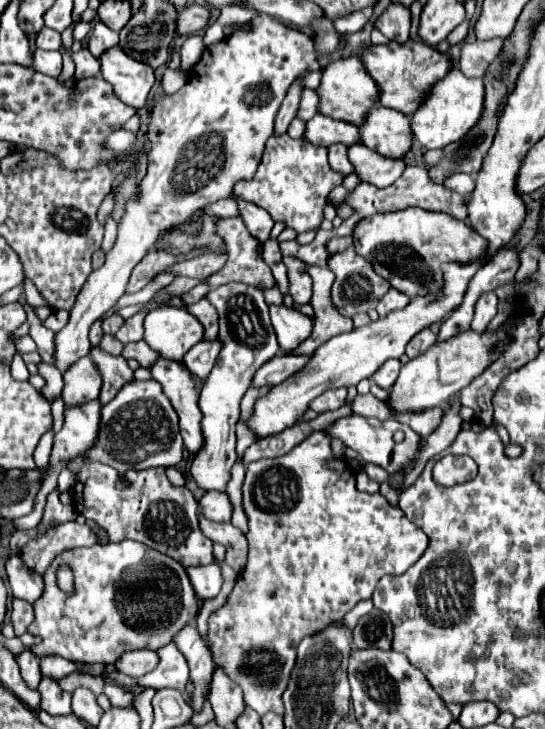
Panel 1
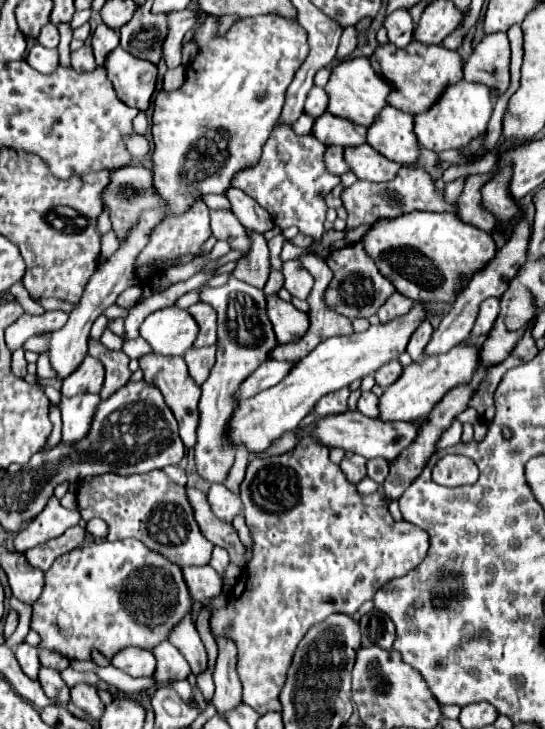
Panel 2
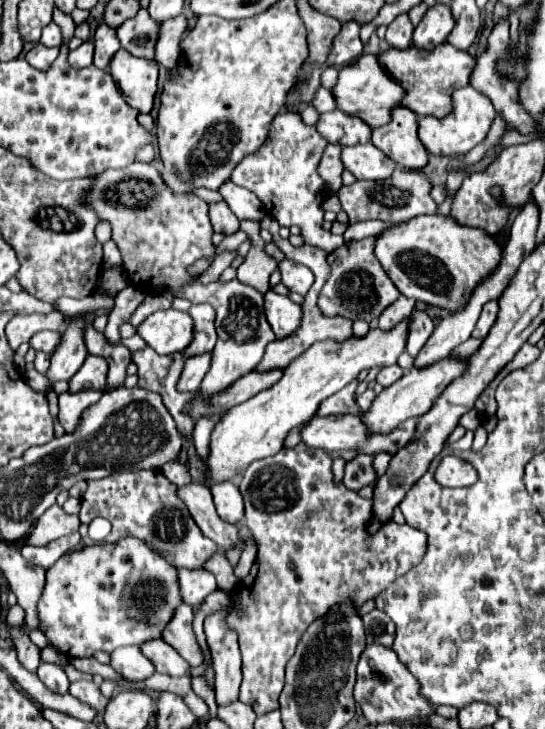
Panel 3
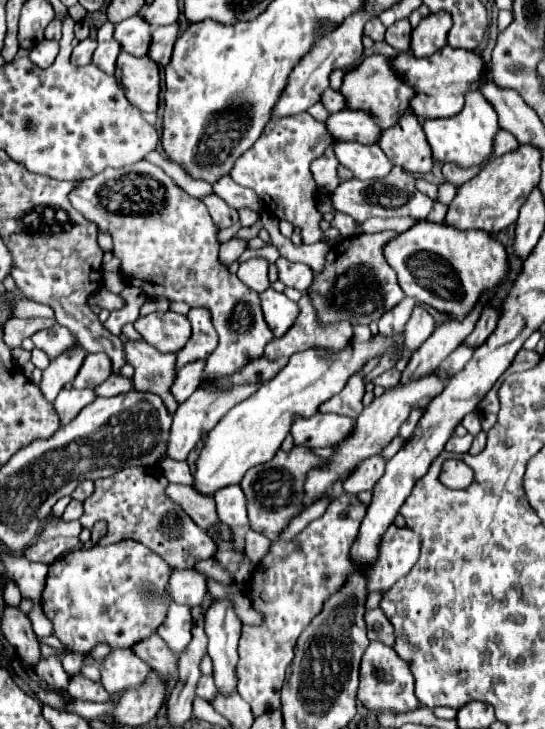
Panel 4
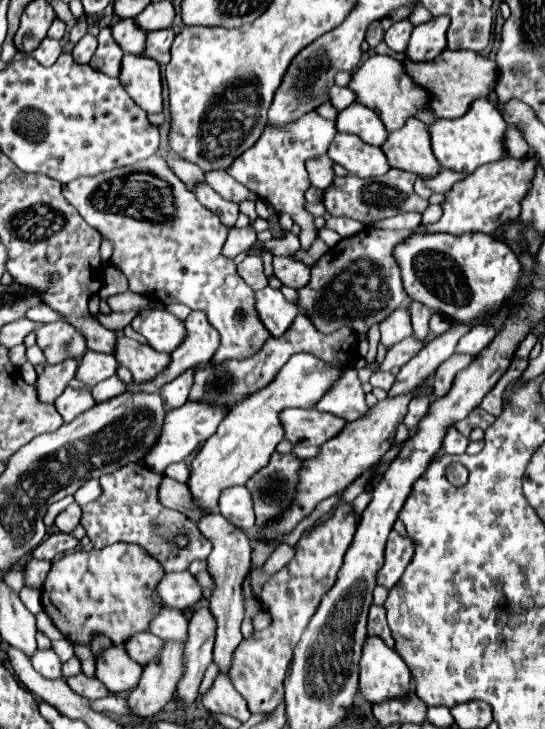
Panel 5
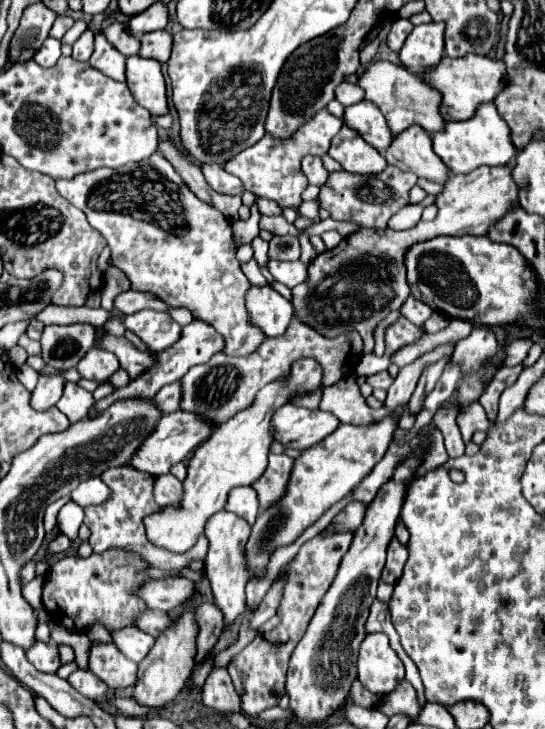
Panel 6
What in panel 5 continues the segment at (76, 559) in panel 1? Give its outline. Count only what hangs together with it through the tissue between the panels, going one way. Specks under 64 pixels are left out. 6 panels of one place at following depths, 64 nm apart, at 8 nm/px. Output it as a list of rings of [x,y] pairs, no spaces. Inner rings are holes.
[[[112,544],[90,552],[76,550],[52,562],[42,586],[42,608],[56,628],[74,642],[90,642],[92,632],[102,632],[120,646],[130,636],[146,632],[150,624],[146,618],[160,612],[154,588],[164,574],[164,568],[134,544]],[[136,610],[144,620],[136,620]]]

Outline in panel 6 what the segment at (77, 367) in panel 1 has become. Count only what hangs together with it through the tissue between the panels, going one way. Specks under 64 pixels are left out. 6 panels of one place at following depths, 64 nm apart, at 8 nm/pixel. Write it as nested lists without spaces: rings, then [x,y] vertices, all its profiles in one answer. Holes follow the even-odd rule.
[[[100,348],[88,350],[88,354],[78,364],[78,372],[82,374],[82,378],[98,380],[98,382],[106,382],[118,368],[120,368],[120,364],[118,364],[116,356],[112,356],[112,352],[108,352],[108,350],[100,350]]]

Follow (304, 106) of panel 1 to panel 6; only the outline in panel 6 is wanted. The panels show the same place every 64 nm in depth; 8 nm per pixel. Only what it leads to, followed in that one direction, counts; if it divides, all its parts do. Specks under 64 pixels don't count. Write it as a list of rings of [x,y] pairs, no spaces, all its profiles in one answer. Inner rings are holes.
[[[342,82],[340,88],[336,88],[336,100],[344,106],[352,106],[364,100],[364,90],[358,84],[350,84],[350,82]]]

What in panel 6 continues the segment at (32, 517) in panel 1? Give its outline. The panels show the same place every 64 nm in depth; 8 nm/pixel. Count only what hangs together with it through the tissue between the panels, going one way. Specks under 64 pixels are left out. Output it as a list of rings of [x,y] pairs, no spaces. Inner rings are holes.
[[[68,382],[68,384],[64,384],[64,394],[56,406],[62,414],[68,416],[70,422],[78,422],[88,416],[92,404],[94,404],[94,398],[88,390],[80,388],[78,384]]]

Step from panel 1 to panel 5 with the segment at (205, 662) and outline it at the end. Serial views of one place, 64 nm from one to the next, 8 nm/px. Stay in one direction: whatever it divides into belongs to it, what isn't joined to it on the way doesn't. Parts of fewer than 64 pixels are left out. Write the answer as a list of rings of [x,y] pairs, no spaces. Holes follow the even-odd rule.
[[[162,608],[152,618],[150,632],[162,640],[186,640],[188,638],[188,620],[184,618],[182,610],[174,608]]]

